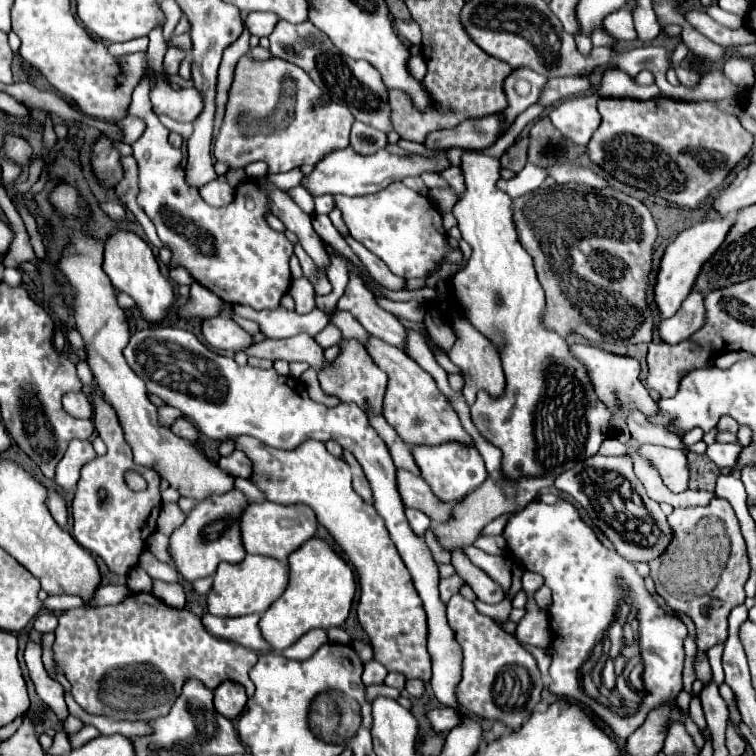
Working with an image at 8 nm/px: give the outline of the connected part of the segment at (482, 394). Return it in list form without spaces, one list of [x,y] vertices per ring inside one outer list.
[[[465,153],[461,167],[467,191],[453,207],[453,213],[459,221],[463,239],[473,249],[473,255],[463,271],[459,271],[451,279],[451,291],[459,305],[465,309],[469,321],[473,321],[475,329],[479,329],[499,351],[505,373],[505,393],[501,397],[491,397],[487,391],[479,391],[477,401],[471,407],[471,421],[491,445],[501,449],[501,475],[507,477],[507,481],[515,481],[519,477],[555,477],[559,475],[559,471],[563,473],[571,469],[571,465],[577,465],[579,461],[597,453],[601,441],[605,439],[611,413],[607,413],[607,407],[595,397],[583,365],[579,365],[579,361],[571,357],[565,339],[551,333],[549,329],[543,329],[541,325],[545,293],[535,277],[531,255],[521,247],[517,239],[511,213],[511,197],[495,189],[495,181],[499,179],[501,171],[499,159]]]

